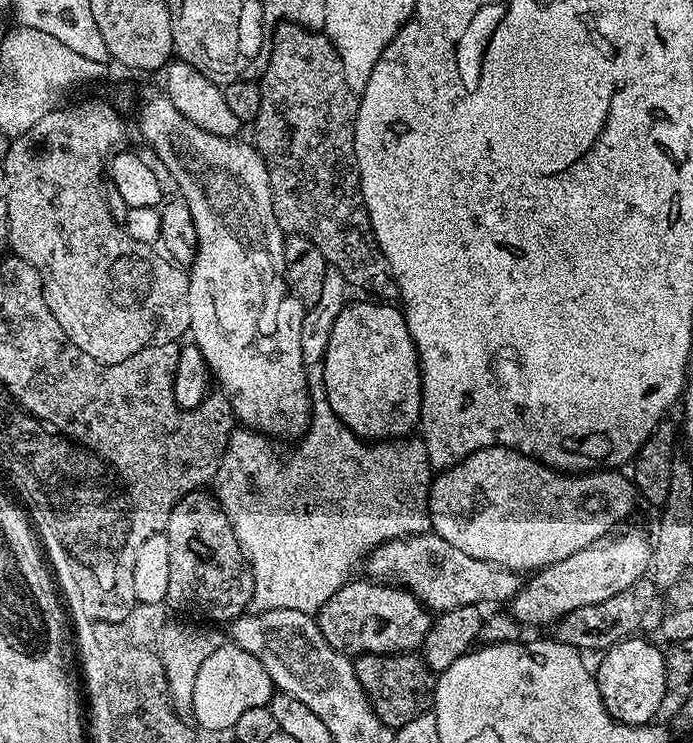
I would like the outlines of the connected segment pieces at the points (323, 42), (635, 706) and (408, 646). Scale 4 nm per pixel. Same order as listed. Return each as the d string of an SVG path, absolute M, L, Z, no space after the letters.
M288 26L279 29L279 39L271 45L268 64L258 80L260 105L254 121L254 147L266 166L268 185L272 191L272 216L281 233L306 237L310 243L318 246L318 250L329 261L335 262L337 270L350 276L352 272L354 279L368 284L372 276L382 272L382 268L379 263L376 265L368 261L372 252L374 256L374 241L368 215L362 207L360 180L356 176L354 163L354 126L358 100L350 86L346 86L342 62L327 35L312 30L300 34L304 36L292 36L291 31L293 29Z
M620 640L617 644L610 645L608 653L601 658L600 665L595 665L594 675L606 710L623 724L651 725L656 711L664 704L664 696L669 695L663 651L659 647L656 649L648 640Z
M366 578L352 580L340 589L333 591L328 599L320 605L314 616L314 624L326 642L335 652L342 652L349 658L366 654L408 654L419 649L434 623L433 617L420 601L415 600L404 588L386 584L377 584Z

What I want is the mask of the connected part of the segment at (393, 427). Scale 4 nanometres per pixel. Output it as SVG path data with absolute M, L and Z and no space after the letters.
M380 304L376 316L368 308L343 308L324 347L322 371L324 392L341 424L360 434L368 427L370 433L378 433L382 438L396 438L404 434L399 432L417 427L420 366L408 327L397 307Z

